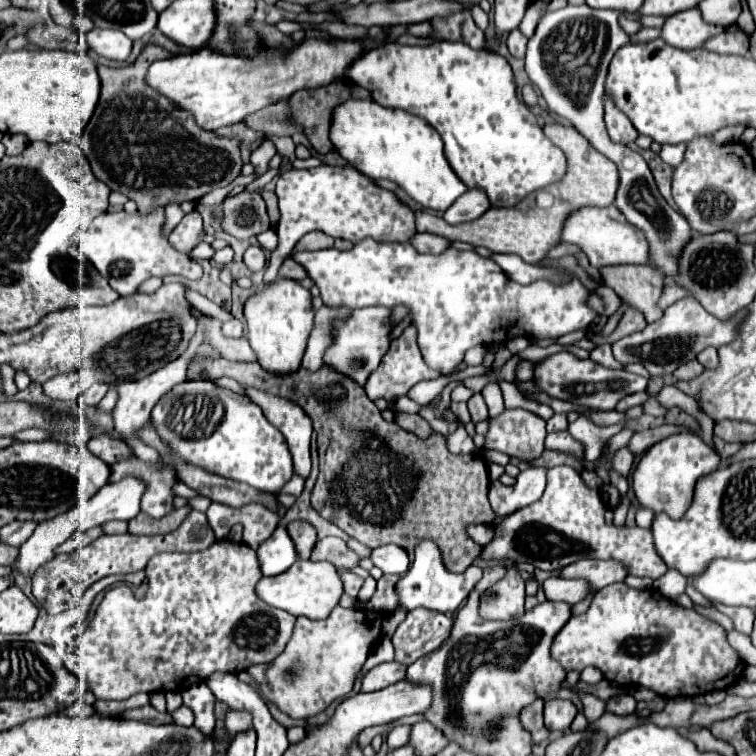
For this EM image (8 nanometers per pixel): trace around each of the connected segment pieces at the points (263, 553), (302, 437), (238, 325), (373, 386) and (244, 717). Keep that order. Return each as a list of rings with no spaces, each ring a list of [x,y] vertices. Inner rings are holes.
[[[277,526],[275,528],[271,538],[267,538],[259,546],[257,556],[259,556],[259,564],[261,564],[263,576],[283,574],[299,560],[295,544],[291,542],[285,526]]]
[[[243,386],[243,390],[257,406],[261,406],[267,420],[281,430],[281,434],[287,440],[289,452],[293,456],[295,472],[299,476],[307,478],[309,470],[311,470],[309,440],[311,440],[313,428],[311,428],[311,420],[303,412],[303,408],[297,406],[295,402],[287,402],[281,396],[273,396],[273,394],[255,390],[253,386]]]
[[[231,318],[227,322],[223,322],[223,336],[227,338],[239,338],[243,334],[243,322],[237,318]]]
[[[407,326],[407,328],[403,330],[403,334],[401,334],[397,340],[391,342],[391,346],[389,346],[387,354],[383,356],[383,360],[381,360],[379,368],[375,370],[375,374],[369,376],[369,380],[367,380],[367,384],[365,384],[365,392],[367,392],[367,396],[369,396],[371,400],[375,400],[375,398],[393,400],[393,398],[397,398],[397,396],[407,394],[409,388],[413,388],[417,382],[421,382],[421,380],[433,380],[433,378],[437,378],[437,376],[439,376],[439,372],[431,370],[431,368],[425,364],[421,352],[419,352],[419,348],[417,348],[415,328],[413,328],[413,326]]]
[[[231,710],[231,712],[227,712],[225,726],[227,726],[227,730],[229,730],[231,738],[233,738],[237,732],[251,728],[251,714],[247,714],[247,712],[235,712],[235,710]]]

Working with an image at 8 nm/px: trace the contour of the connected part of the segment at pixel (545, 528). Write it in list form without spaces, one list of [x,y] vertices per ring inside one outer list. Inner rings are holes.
[[[567,464],[555,466],[547,472],[547,488],[543,496],[535,504],[507,514],[495,526],[493,540],[483,546],[477,558],[497,562],[511,560],[515,564],[529,562],[545,572],[561,570],[583,558],[617,560],[631,576],[647,576],[651,580],[661,578],[667,572],[667,566],[655,552],[651,530],[639,526],[607,526],[605,512],[607,506],[603,504],[599,490],[585,486],[575,468]]]

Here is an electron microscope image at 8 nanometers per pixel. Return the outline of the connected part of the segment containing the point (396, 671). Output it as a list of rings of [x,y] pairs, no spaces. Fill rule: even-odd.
[[[385,662],[375,666],[373,670],[369,670],[363,680],[361,680],[361,692],[375,692],[375,690],[383,690],[399,680],[405,678],[405,666],[399,662]]]

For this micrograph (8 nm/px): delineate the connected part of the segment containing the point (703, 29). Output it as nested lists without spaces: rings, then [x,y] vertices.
[[[697,8],[677,12],[665,20],[661,26],[661,38],[681,50],[695,50],[699,48],[707,38],[723,32],[719,26],[711,26],[703,22]]]

